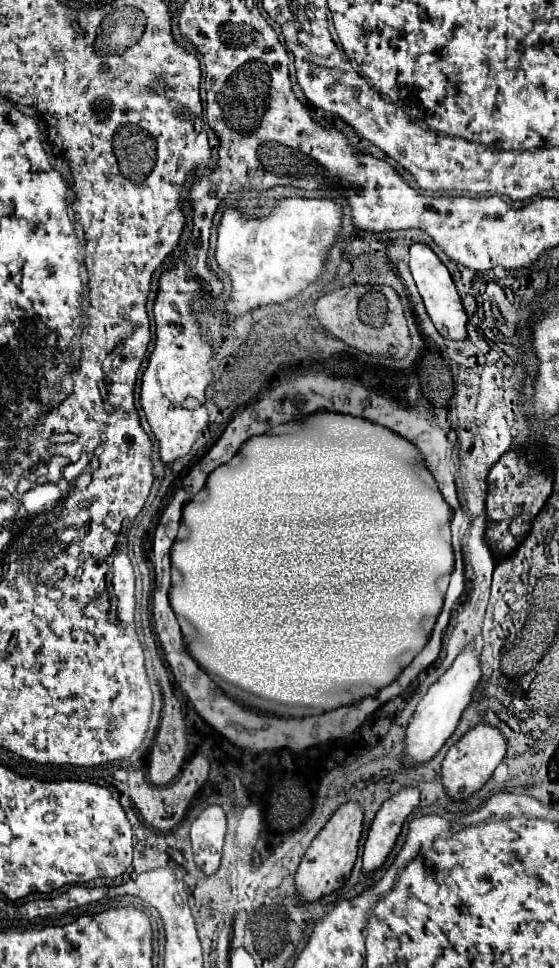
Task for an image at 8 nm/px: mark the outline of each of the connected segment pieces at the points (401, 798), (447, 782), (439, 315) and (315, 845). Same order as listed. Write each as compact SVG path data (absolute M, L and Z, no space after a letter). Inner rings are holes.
M403 788L399 794L395 794L379 808L363 848L361 870L365 876L383 866L403 828L403 822L415 810L417 804L419 804L419 788Z
M477 724L471 728L463 738L459 738L447 752L443 764L441 764L441 782L451 800L465 800L469 794L477 792L493 774L493 770L501 764L505 758L507 742L505 736L489 726L489 724Z
M415 242L411 246L409 266L411 266L411 274L415 278L415 284L419 288L419 294L425 302L427 314L431 316L437 332L447 340L465 340L467 338L467 312L461 304L461 298L449 276L447 266L437 258L437 254L427 244L421 244L421 242Z
M347 802L343 804L331 820L325 824L325 828L315 836L311 842L309 850L305 852L297 874L295 874L295 896L299 904L309 904L317 902L325 894L331 894L333 890L341 888L355 864L357 858L357 844L361 838L361 824L363 824L363 810L357 802Z

